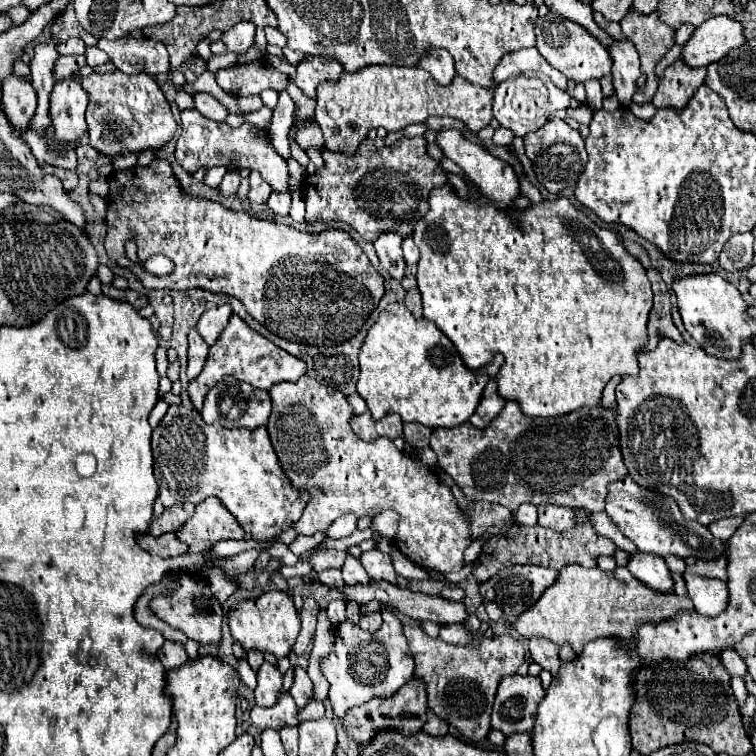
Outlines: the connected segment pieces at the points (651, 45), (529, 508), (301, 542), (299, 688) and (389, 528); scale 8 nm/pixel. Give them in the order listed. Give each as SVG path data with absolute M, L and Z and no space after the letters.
M631 9L629 15L621 21L621 29L635 43L637 53L641 55L641 71L647 73L645 87L641 89L643 95L633 97L633 103L643 105L649 103L657 91L655 65L673 47L675 31L669 25L661 23L657 13L641 17L641 13L637 13L635 9Z
M521 505L515 513L519 525L535 525L537 523L537 507L535 505Z
M317 533L317 537L313 537L313 535L311 535L311 537L299 535L299 537L297 537L297 539L295 539L295 541L289 545L289 549L291 549L291 551L297 555L297 557L299 557L303 551L309 551L309 549L313 549L313 547L315 547L317 543L321 543L323 539L325 539L325 535L323 535L323 533L321 533L321 535Z
M295 667L295 683L291 687L291 697L295 699L299 709L303 709L309 701L313 701L313 683L307 671L301 667Z
M381 511L379 515L373 517L371 529L375 533L375 549L379 549L379 539L391 539L395 537L397 531L397 513L395 511Z

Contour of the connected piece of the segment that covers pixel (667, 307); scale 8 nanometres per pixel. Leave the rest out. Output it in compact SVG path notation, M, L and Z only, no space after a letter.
M655 267L647 269L647 277L653 285L653 295L655 295L655 303L653 309L649 313L649 321L647 321L647 331L649 331L649 343L645 345L647 351L657 347L657 341L661 337L671 337L677 339L679 343L683 343L683 337L679 333L679 329L673 325L671 319L671 301L669 301L669 291L667 285L663 283L659 271Z

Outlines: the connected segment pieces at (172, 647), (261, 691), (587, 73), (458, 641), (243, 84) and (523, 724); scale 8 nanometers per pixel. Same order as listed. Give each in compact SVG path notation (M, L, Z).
M165 641L165 645L161 647L161 653L159 653L159 661L165 665L167 671L171 671L171 669L185 665L189 661L189 657L187 657L183 645L177 645L173 641Z
M263 663L257 671L257 687L255 687L255 703L261 707L271 707L277 703L281 695L283 677L275 665Z
M549 11L545 17L537 19L535 35L537 35L535 45L537 51L545 57L545 61L551 67L559 69L567 79L573 79L575 83L585 83L587 79L601 79L605 75L611 75L609 51L603 45L599 45L599 41L587 29L581 29L581 25L565 21Z
M465 622L459 624L442 625L439 631L439 637L447 643L453 645L467 645L475 636L475 633L469 632Z
M257 59L247 65L233 65L227 69L219 69L215 73L215 79L221 89L225 89L231 95L247 97L247 95L259 95L265 89L285 89L289 83L289 77L277 71L269 61Z
M509 675L499 683L491 729L501 731L505 737L513 733L529 733L533 729L533 717L537 713L537 703L543 699L545 691L539 677L531 675Z

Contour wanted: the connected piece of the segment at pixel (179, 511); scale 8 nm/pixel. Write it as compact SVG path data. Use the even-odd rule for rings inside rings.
M181 503L181 505L175 505L173 509L165 509L161 517L155 517L153 523L151 523L151 535L153 537L159 537L161 533L169 533L169 531L177 531L181 529L181 525L193 517L195 513L195 507L189 505L189 503Z

